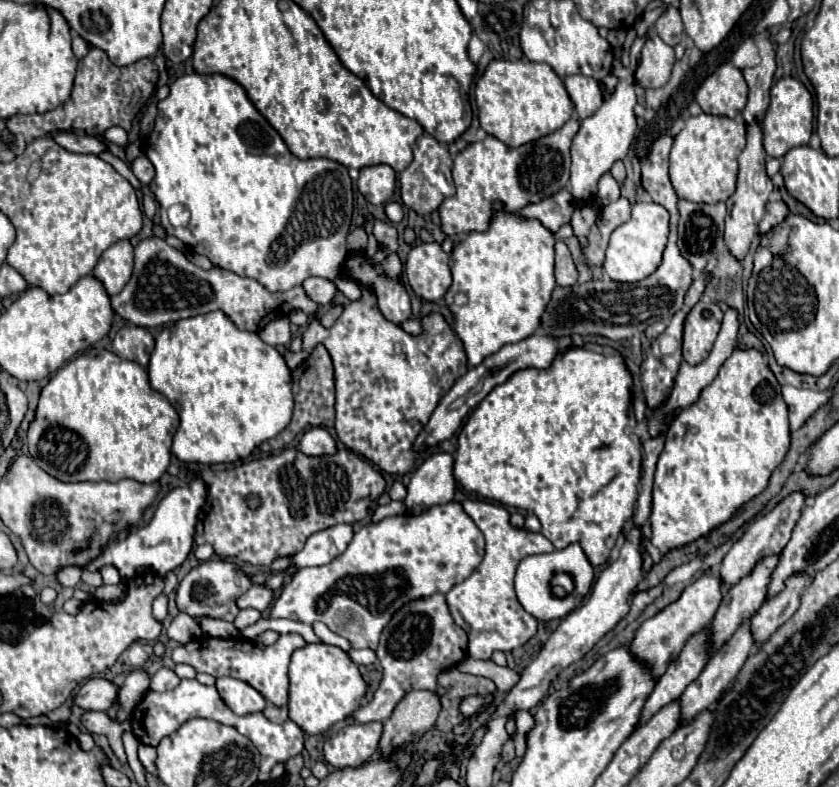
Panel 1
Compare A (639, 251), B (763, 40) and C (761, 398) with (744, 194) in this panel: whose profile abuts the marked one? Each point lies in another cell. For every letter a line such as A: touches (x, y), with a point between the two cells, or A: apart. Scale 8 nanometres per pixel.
A: apart
B: touches (754, 123)
C: apart

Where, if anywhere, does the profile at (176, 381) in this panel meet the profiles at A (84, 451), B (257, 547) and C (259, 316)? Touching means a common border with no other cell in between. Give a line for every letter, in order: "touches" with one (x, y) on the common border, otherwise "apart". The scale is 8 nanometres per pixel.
A: touches (170, 404)
B: touches (236, 462)
C: touches (209, 312)

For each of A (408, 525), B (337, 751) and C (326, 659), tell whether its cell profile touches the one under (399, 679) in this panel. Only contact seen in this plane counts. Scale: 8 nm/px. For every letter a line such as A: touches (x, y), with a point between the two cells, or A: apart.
A: touches (400, 608)
B: touches (368, 722)
C: touches (355, 708)

